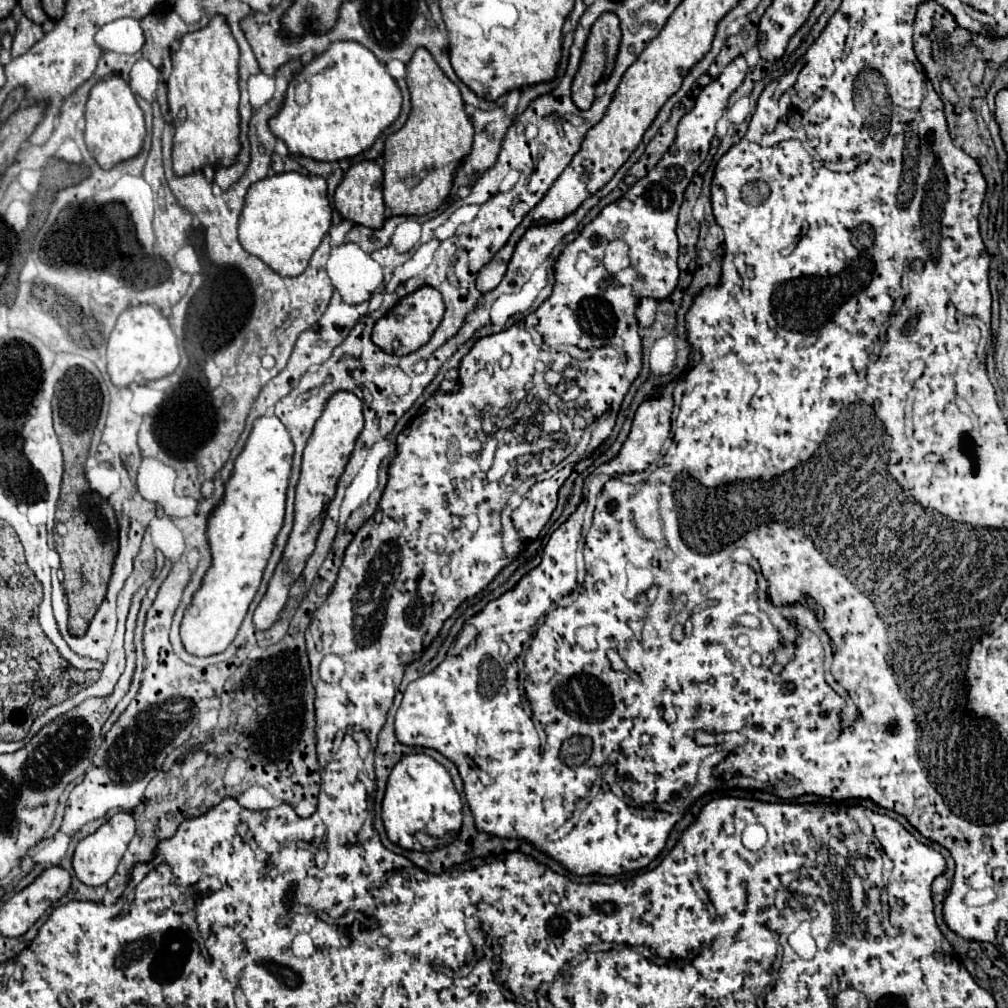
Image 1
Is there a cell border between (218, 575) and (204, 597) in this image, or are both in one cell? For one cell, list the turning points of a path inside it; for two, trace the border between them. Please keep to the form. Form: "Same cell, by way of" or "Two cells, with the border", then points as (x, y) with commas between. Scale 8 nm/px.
Same cell, by way of (216, 588)

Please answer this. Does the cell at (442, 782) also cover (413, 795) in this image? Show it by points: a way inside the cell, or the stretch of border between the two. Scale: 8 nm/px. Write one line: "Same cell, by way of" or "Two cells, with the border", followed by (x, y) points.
Same cell, by way of (435, 795)

